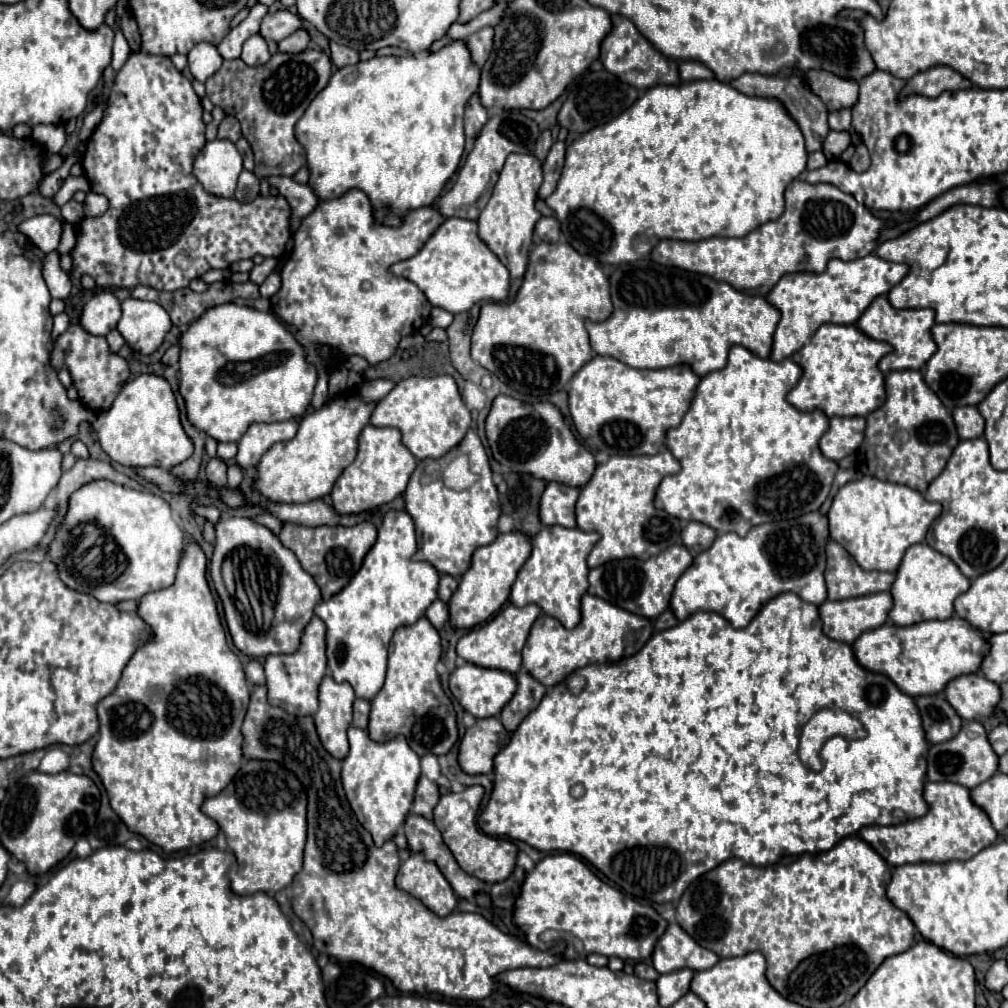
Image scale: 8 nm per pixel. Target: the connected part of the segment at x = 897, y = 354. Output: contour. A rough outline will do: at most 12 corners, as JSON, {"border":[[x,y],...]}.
{"border":[[878,296],[856,326],[894,348],[878,368],[920,370],[936,352],[934,310]]}

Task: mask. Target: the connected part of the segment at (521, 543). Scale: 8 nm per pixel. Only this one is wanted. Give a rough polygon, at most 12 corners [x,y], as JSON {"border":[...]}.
{"border":[[500,534],[472,554],[448,602],[452,628],[486,622],[508,600],[530,540]]}

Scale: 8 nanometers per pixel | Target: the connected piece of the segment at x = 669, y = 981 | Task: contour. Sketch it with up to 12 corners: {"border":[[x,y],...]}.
{"border":[[688,968],[656,980],[660,1006],[674,1004],[690,990]]}

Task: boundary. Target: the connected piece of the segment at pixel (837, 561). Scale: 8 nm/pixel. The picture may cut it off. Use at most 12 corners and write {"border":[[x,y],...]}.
{"border":[[828,538],[828,600],[890,590],[892,572],[862,570]]}

